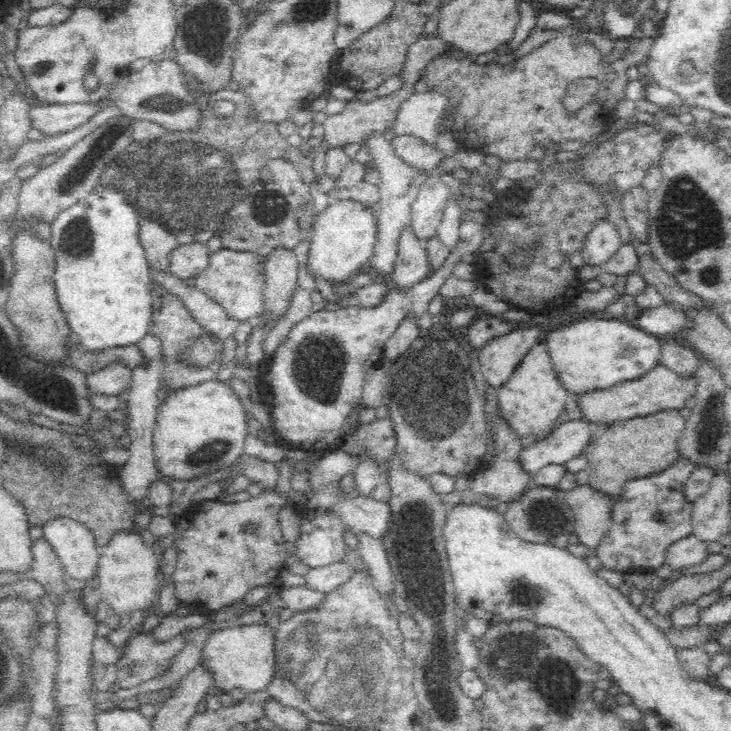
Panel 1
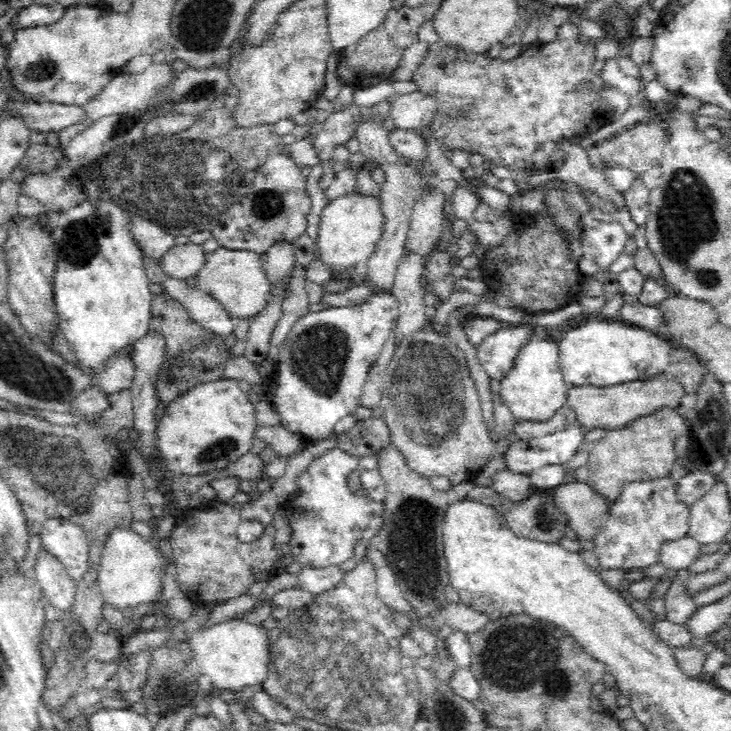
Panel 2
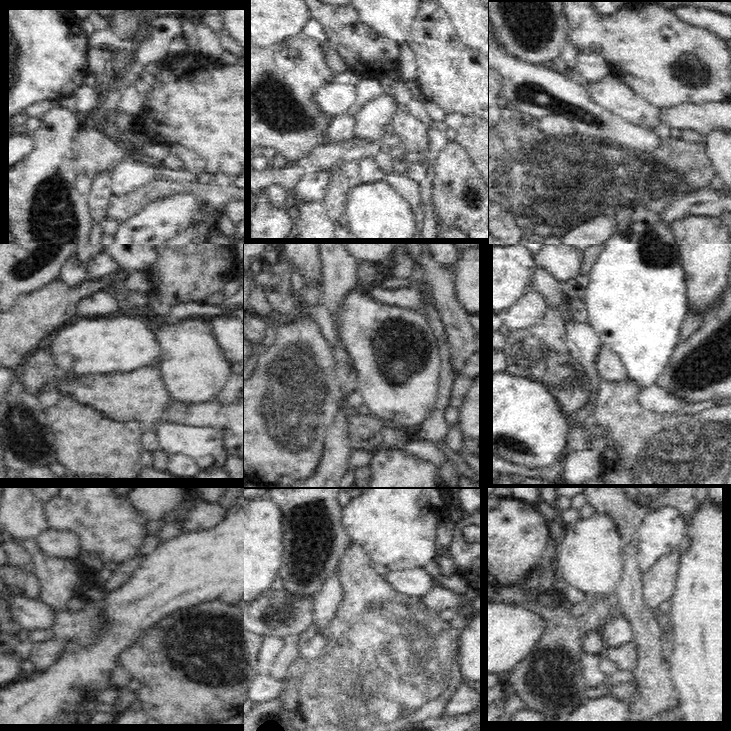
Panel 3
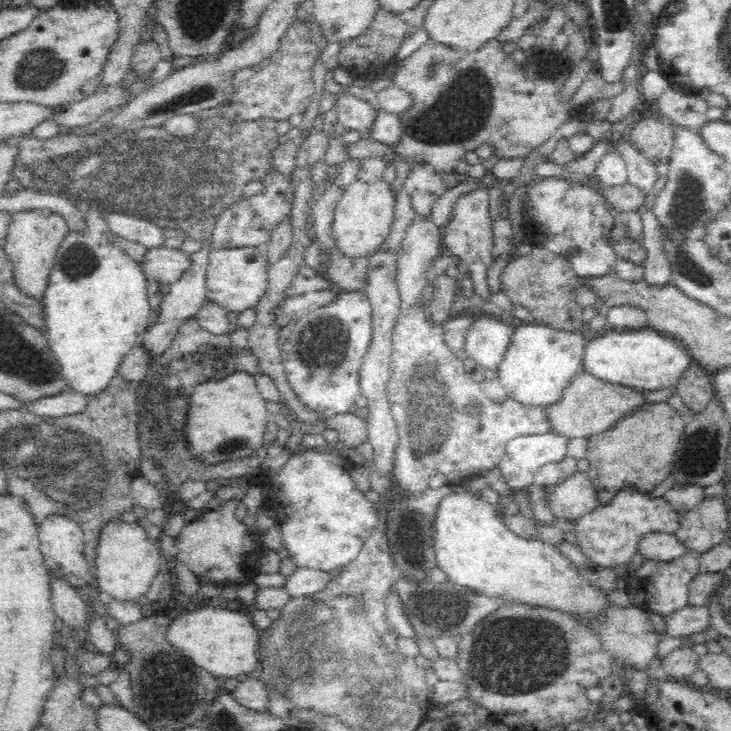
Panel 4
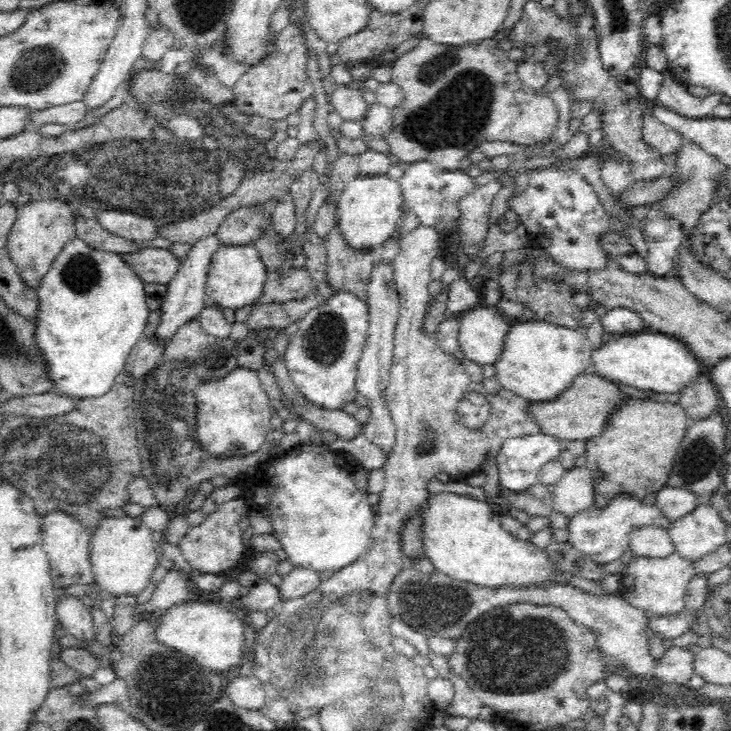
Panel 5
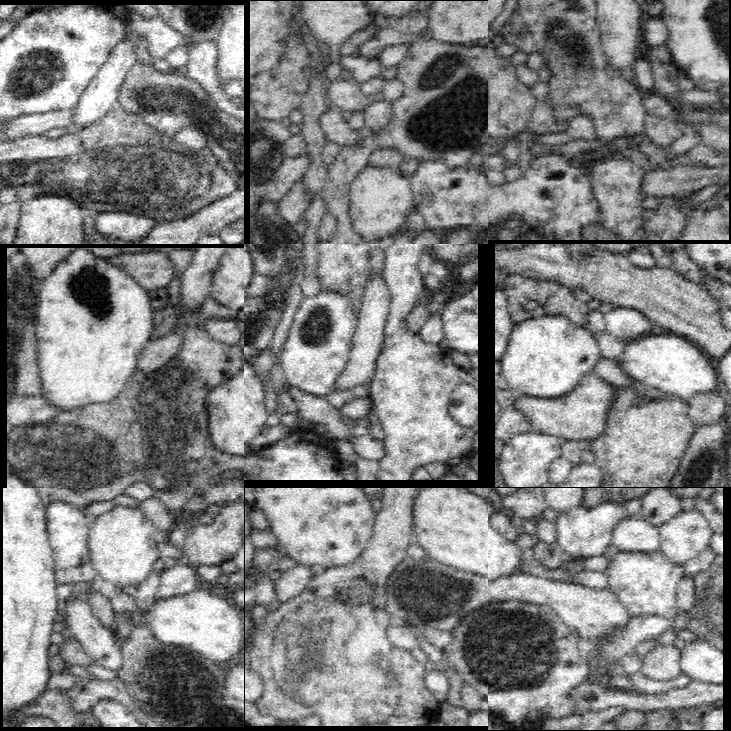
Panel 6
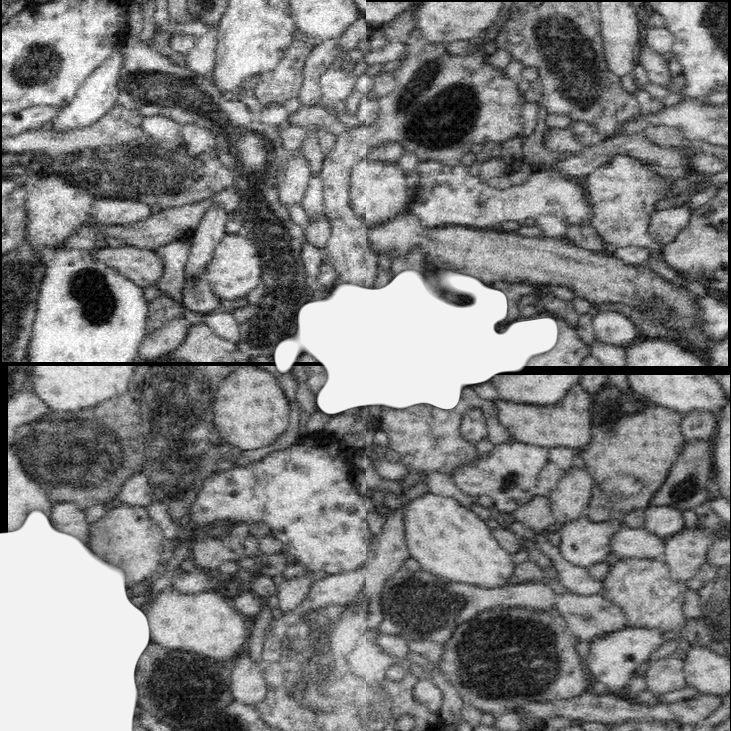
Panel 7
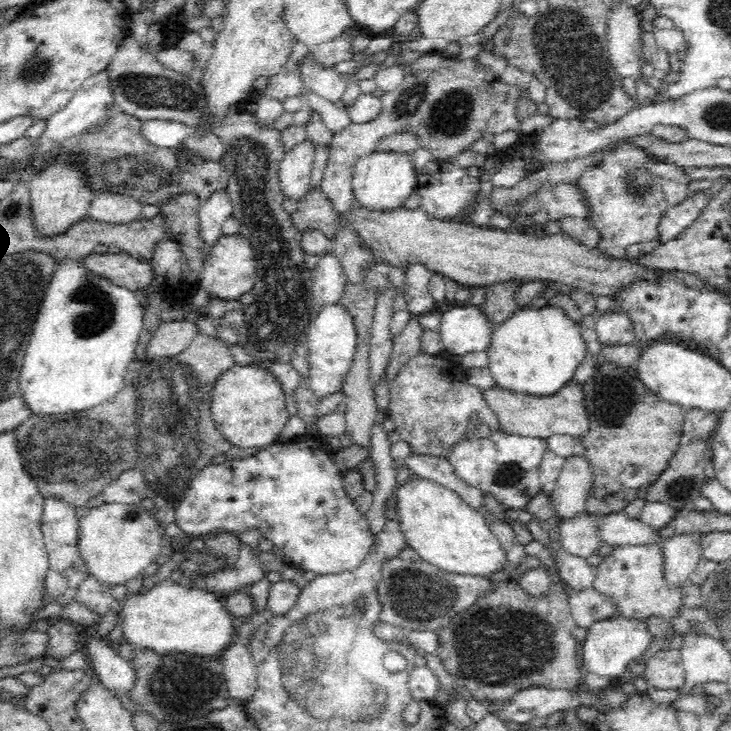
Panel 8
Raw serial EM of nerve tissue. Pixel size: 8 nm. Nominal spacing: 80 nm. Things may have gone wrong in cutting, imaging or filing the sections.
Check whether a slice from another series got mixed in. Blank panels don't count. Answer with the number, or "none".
none

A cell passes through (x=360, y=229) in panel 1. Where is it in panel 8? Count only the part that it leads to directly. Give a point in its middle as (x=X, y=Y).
(x=381, y=183)

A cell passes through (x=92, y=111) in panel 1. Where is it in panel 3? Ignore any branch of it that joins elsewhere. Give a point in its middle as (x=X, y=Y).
(x=701, y=117)

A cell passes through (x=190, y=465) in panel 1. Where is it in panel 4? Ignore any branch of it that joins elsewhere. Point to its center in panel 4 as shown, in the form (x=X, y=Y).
(x=226, y=421)

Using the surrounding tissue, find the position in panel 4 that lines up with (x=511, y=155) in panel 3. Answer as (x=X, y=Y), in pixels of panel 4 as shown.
(x=220, y=154)

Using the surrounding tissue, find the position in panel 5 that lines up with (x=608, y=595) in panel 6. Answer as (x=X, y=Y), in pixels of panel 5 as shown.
(x=616, y=597)

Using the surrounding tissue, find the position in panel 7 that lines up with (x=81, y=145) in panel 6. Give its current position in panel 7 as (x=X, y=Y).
(x=83, y=137)

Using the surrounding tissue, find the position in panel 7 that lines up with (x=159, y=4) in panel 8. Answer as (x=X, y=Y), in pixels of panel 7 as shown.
(x=161, y=0)

